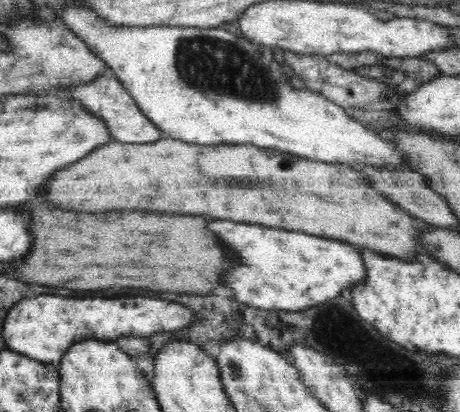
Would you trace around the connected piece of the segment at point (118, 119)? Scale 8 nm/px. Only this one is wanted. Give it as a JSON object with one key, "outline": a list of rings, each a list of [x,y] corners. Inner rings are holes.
{"outline":[[[100,75],[86,84],[80,86],[72,86],[72,88],[60,88],[60,94],[72,97],[74,100],[80,101],[80,105],[84,109],[88,109],[90,113],[94,113],[96,117],[106,121],[108,125],[108,133],[112,140],[119,143],[144,144],[156,142],[156,140],[166,137],[166,133],[156,127],[150,119],[142,113],[140,107],[136,105],[136,101],[124,89],[124,85],[116,78],[108,78]]]}

